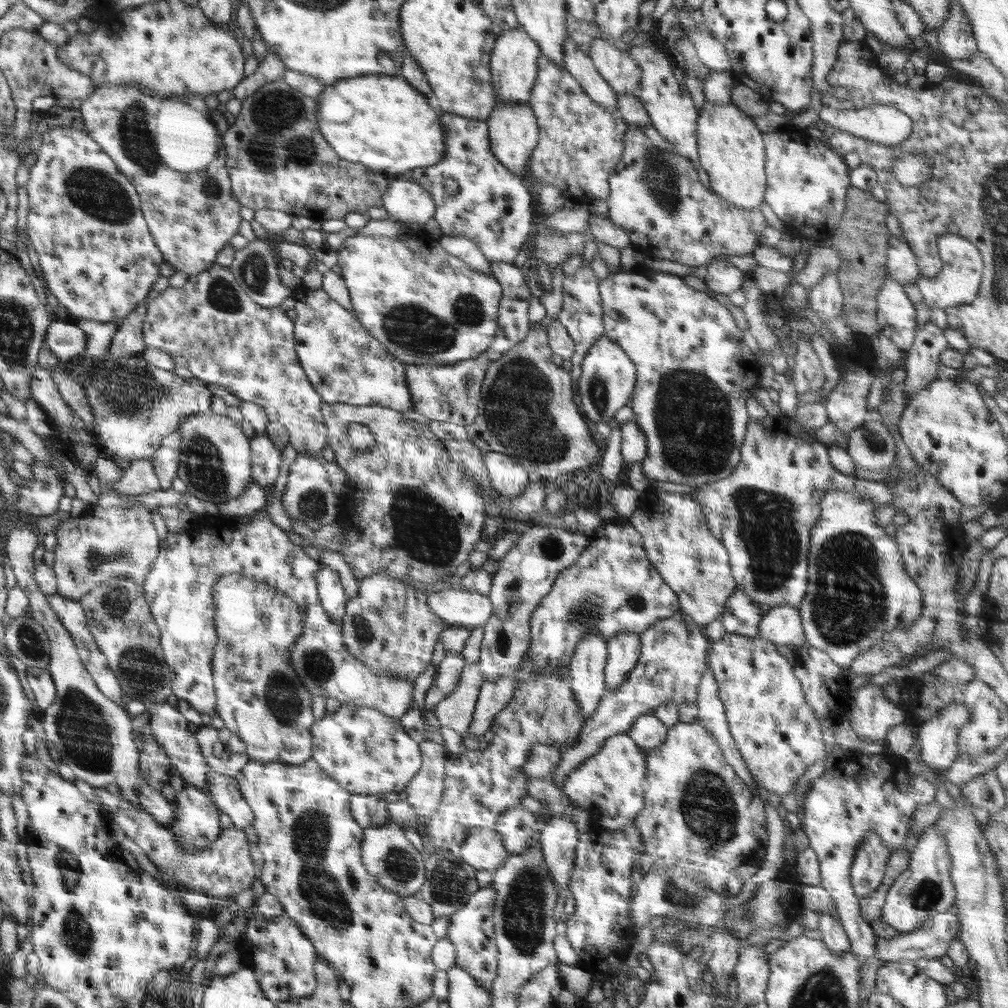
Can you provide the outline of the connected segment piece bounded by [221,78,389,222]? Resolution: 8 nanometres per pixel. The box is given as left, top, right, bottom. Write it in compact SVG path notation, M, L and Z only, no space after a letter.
M281 78L263 84L243 101L236 121L221 135L231 191L241 206L254 211L263 208L282 210L293 217L304 216L318 222L342 219L349 212L366 213L368 209L382 207L382 195L389 185L386 173L340 158L318 130L318 105L318 97L298 93Z

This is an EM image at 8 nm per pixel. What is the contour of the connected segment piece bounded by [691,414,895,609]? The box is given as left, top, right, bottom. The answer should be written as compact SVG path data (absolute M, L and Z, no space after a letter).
M782 414L766 416L761 421L751 420L740 447L740 460L734 470L722 480L696 487L692 496L702 507L707 518L709 531L723 543L728 551L731 575L736 589L748 595L754 602L772 607L791 604L800 608L807 591L807 554L812 529L820 516L820 501L825 492L856 489L875 506L895 502L893 490L877 481L858 479L840 473L828 459L829 446L818 442L812 436L794 428L794 422Z

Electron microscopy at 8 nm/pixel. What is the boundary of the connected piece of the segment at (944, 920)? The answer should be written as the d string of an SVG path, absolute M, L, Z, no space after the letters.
M952 906L947 912L928 918L920 929L892 939L876 935L875 945L881 966L885 962L915 961L922 957L939 958L946 955L951 941L957 939L960 927L956 910Z

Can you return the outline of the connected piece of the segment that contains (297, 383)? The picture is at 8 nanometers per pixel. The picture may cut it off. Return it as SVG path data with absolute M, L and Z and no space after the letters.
M214 262L210 268L200 272L200 274L189 275L189 279L180 288L168 287L162 293L147 305L147 312L142 323L142 338L146 348L158 348L168 352L172 357L175 367L188 369L196 379L203 381L205 384L220 385L232 394L236 394L242 400L254 402L258 406L264 408L267 416L272 421L279 422L288 432L289 445L302 455L316 456L320 454L323 448L328 446L327 428L321 413L323 400L321 396L312 387L308 381L304 369L300 367L298 355L296 355L296 341L294 341L294 323L284 312L280 306L262 307L250 300L240 285L235 281L234 275L229 267L224 267Z

